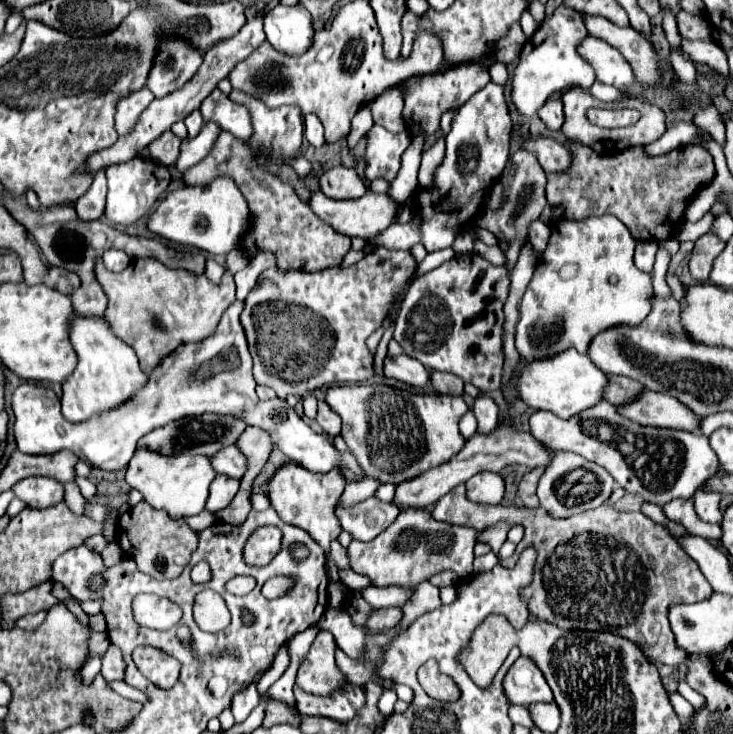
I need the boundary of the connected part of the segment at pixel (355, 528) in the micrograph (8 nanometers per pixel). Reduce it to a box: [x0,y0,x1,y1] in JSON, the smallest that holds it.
[335,498,399,540]

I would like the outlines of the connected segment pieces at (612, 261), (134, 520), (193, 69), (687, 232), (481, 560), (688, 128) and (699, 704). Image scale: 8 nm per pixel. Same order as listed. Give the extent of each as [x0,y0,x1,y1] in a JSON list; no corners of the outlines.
[[515,214,653,362],[119,502,197,580],[147,40,203,98],[675,214,713,242],[473,556,498,574],[645,122,697,156],[678,681,705,710]]

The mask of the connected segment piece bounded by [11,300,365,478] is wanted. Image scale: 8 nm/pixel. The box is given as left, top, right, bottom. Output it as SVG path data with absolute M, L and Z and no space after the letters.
M235 300L221 316L215 334L201 342L181 344L161 362L161 366L157 366L157 370L147 376L147 384L137 390L129 402L117 406L117 410L109 410L109 414L97 414L97 418L89 418L89 422L65 420L59 398L51 388L31 382L17 386L11 402L15 414L13 432L17 450L25 454L55 454L67 448L93 468L121 470L133 458L139 438L149 430L165 426L177 418L215 412L245 416L247 424L267 430L281 452L311 472L327 474L329 470L341 470L359 478L365 476L349 452L339 452L325 436L313 432L285 400L275 397L270 401L260 401L257 398L255 380L251 374L251 354L247 350L245 332L239 324L241 310L243 302Z

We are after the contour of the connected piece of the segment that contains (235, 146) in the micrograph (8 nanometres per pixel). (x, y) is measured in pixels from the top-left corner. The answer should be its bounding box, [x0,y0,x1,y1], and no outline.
[183,130,349,272]

